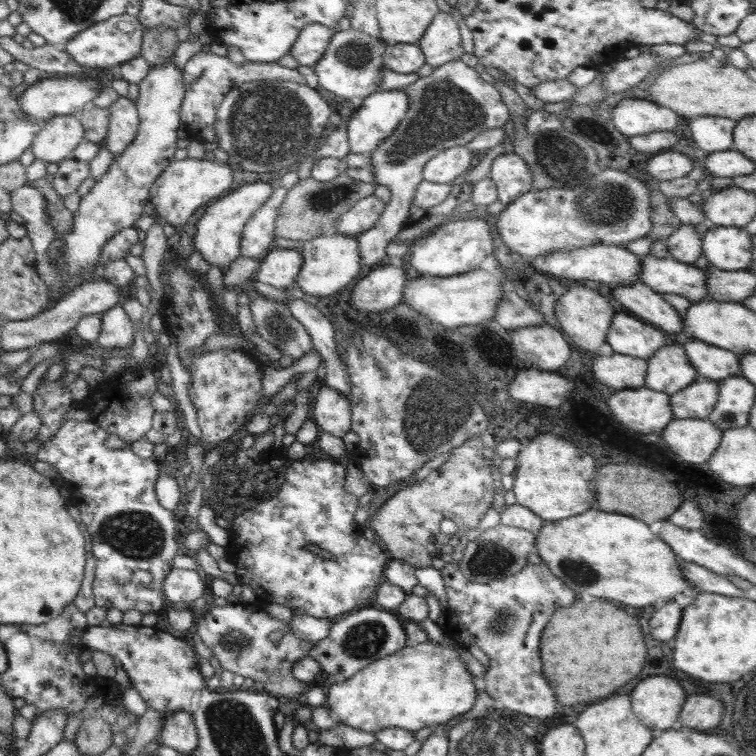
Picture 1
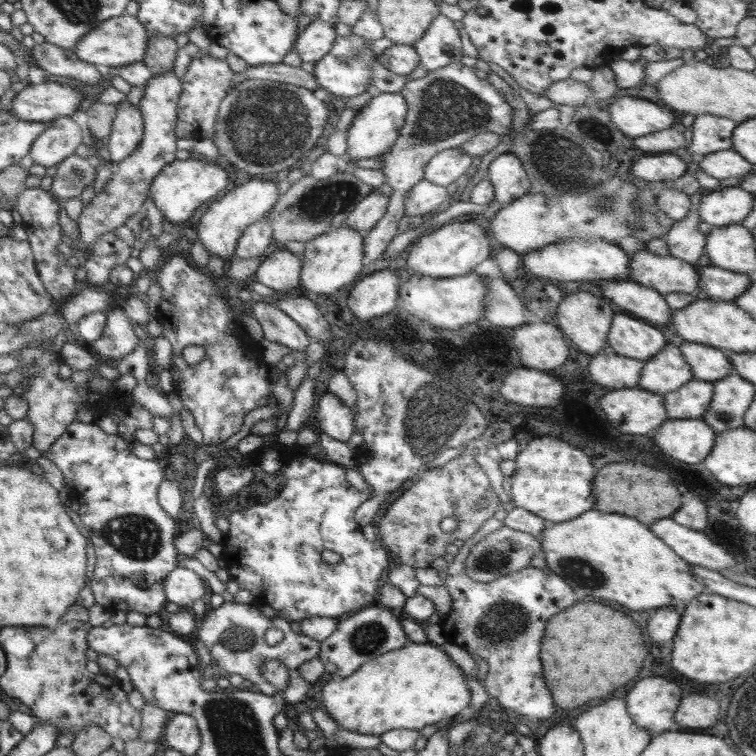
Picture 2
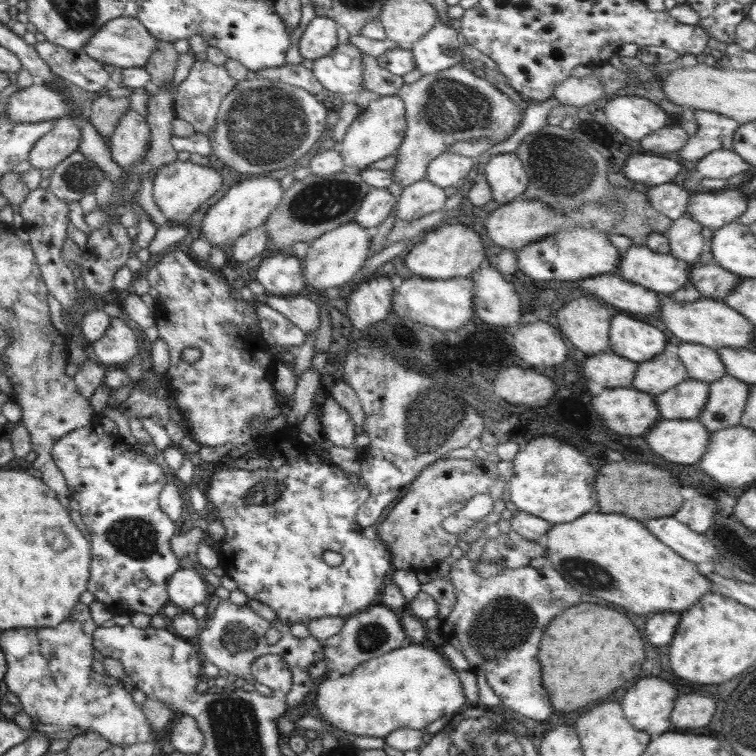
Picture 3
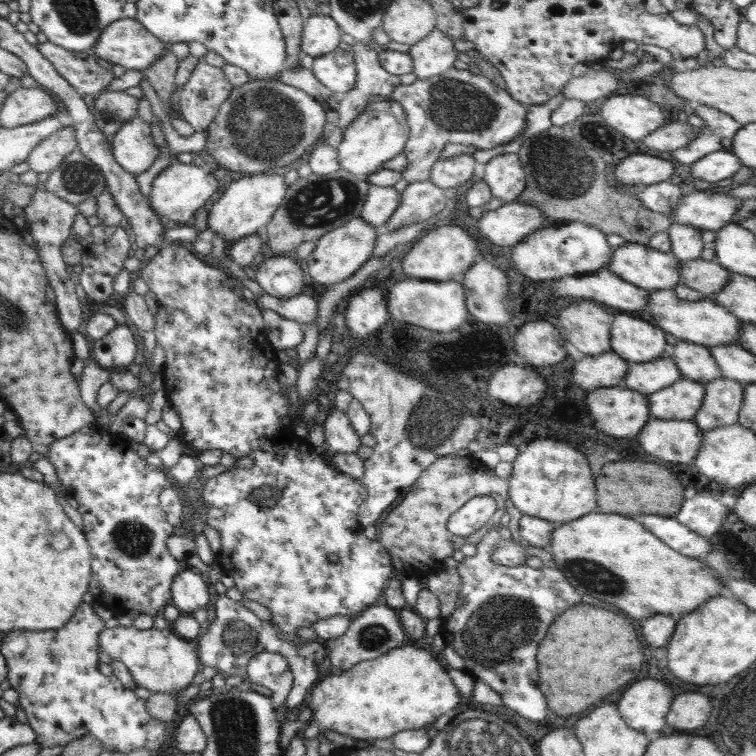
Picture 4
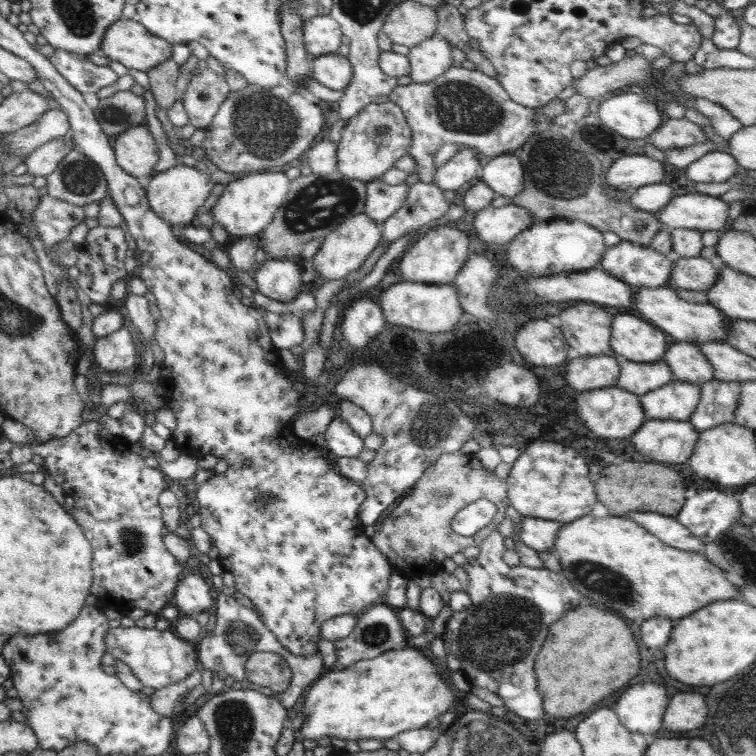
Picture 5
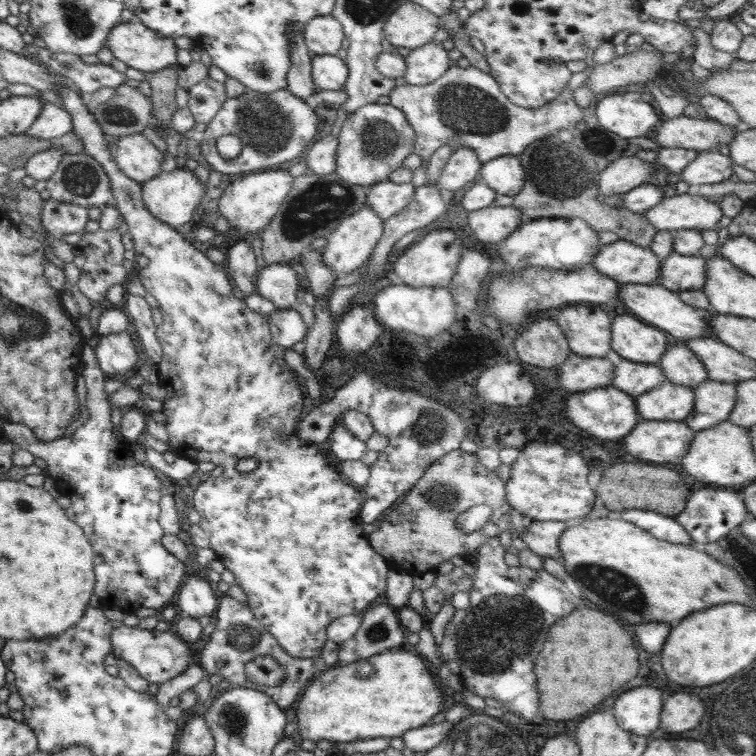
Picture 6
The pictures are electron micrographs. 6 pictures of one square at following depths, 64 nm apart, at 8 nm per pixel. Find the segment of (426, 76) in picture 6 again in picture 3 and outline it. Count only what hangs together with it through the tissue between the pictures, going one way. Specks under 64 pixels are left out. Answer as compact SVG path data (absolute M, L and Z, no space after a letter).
M444 21L436 24L418 42L410 46L416 69L422 76L438 74L463 64L463 40L456 29Z

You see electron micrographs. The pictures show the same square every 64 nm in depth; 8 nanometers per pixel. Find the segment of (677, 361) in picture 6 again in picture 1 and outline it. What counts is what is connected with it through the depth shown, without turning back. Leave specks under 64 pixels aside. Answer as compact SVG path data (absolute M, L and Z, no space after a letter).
M692 338L684 343L682 348L698 376L718 382L729 376L741 374L739 356L732 351Z

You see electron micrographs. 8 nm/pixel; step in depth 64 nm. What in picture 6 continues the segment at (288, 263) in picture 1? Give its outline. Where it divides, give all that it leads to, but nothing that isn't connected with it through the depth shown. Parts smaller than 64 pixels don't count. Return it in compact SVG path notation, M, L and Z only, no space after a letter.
M274 263L258 270L255 289L260 296L271 300L278 309L291 308L300 293L296 263Z

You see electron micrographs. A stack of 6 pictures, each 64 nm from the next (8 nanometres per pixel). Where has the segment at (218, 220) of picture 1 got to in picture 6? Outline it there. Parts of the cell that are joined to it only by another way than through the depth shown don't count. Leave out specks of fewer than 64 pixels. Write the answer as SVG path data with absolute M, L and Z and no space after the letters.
M280 168L244 176L223 190L219 198L218 211L228 220L233 233L243 236L258 234L278 213L280 205L291 191L293 178L290 171Z

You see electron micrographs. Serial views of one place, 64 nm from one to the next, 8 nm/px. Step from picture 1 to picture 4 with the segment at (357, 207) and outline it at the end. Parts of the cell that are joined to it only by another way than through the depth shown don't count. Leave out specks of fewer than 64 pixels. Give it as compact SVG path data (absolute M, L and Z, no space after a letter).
M370 184L359 215L366 223L379 230L393 216L401 201L401 194L393 186L376 186Z

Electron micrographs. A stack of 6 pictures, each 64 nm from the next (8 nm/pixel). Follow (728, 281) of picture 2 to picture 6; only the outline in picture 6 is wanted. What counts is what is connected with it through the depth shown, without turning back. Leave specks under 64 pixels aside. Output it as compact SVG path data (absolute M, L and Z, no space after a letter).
M674 251L662 260L661 282L658 284L672 292L703 290L707 279L705 259L700 254L684 256Z

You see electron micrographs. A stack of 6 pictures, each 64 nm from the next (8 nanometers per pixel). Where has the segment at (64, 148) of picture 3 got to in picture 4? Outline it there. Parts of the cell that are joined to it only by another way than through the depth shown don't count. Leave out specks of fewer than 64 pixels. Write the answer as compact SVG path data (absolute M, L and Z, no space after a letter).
M66 123L63 129L50 134L40 141L25 160L34 172L52 172L71 152L77 150L75 132L70 124Z

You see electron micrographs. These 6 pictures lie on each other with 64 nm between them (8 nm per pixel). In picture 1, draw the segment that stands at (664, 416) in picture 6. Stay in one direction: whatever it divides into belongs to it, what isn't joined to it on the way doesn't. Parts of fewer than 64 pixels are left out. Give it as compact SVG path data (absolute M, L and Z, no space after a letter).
M698 376L686 388L669 395L668 404L674 419L707 420L719 393L717 381Z

